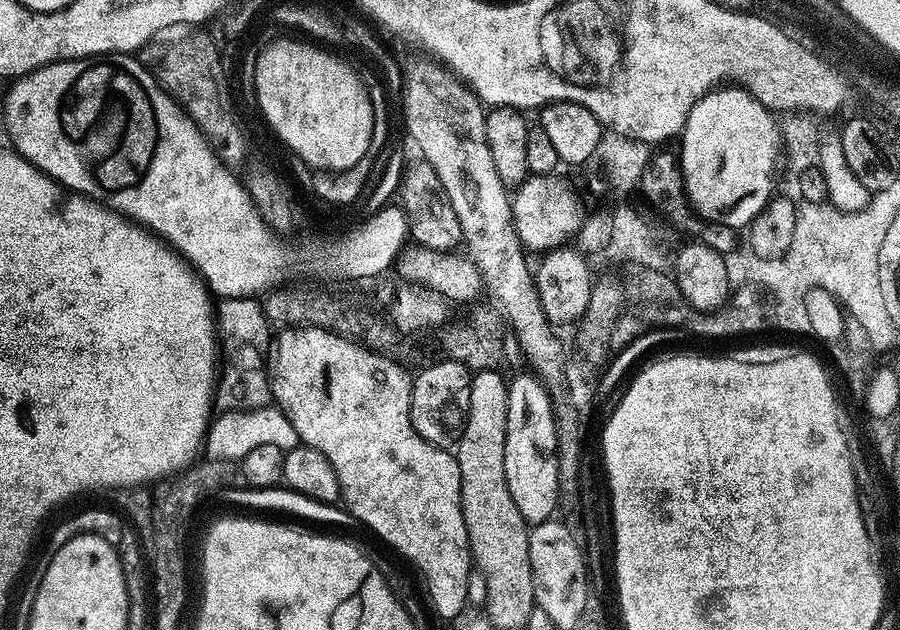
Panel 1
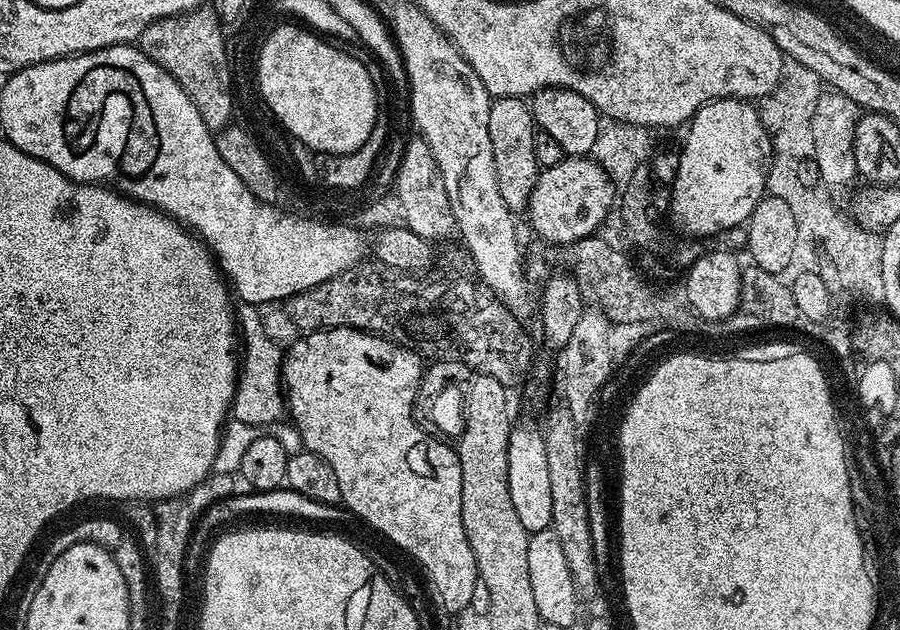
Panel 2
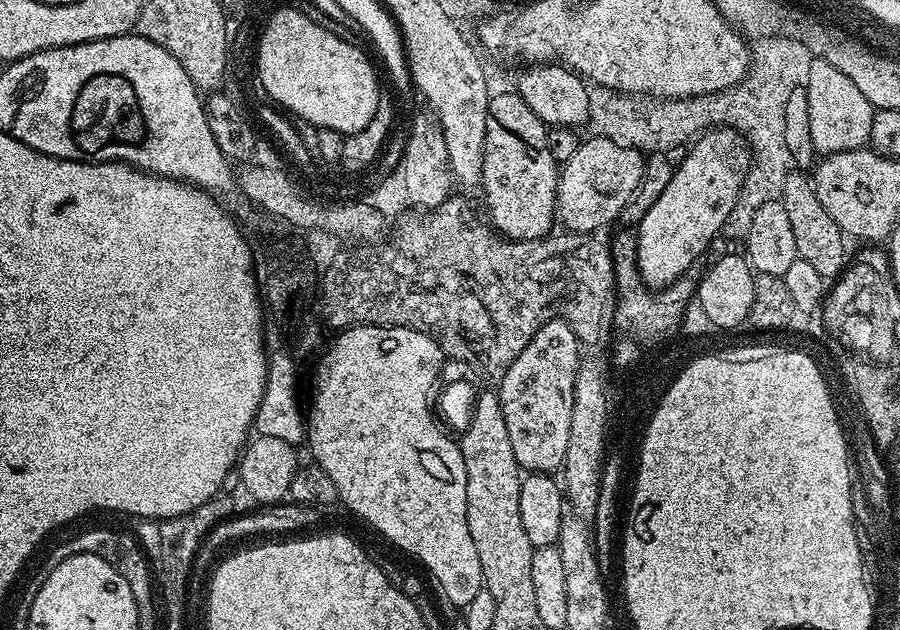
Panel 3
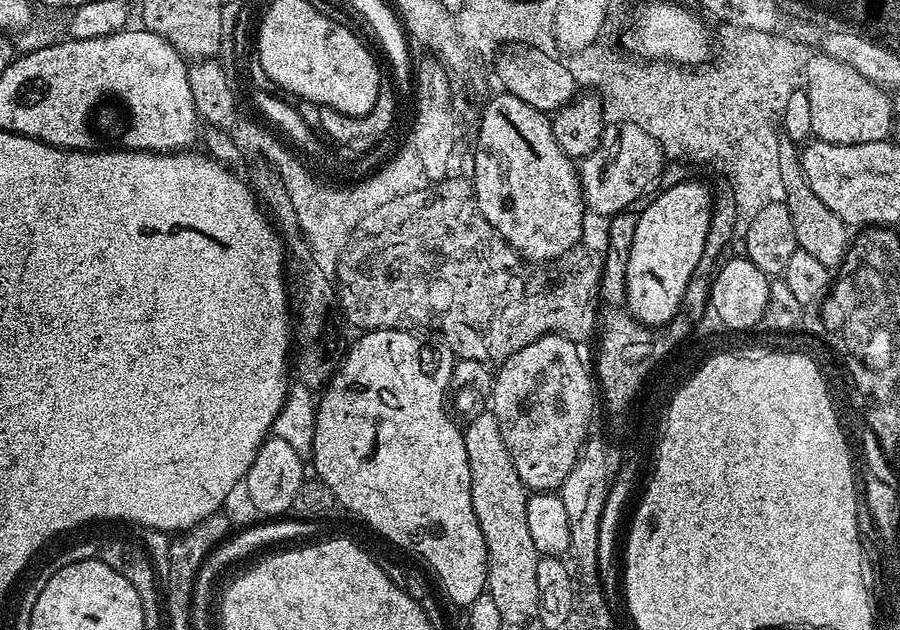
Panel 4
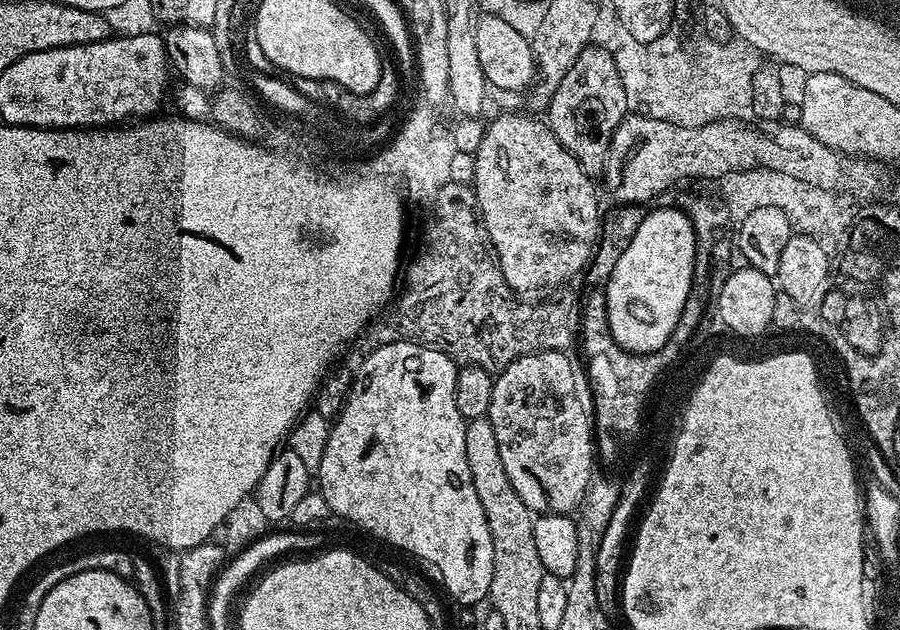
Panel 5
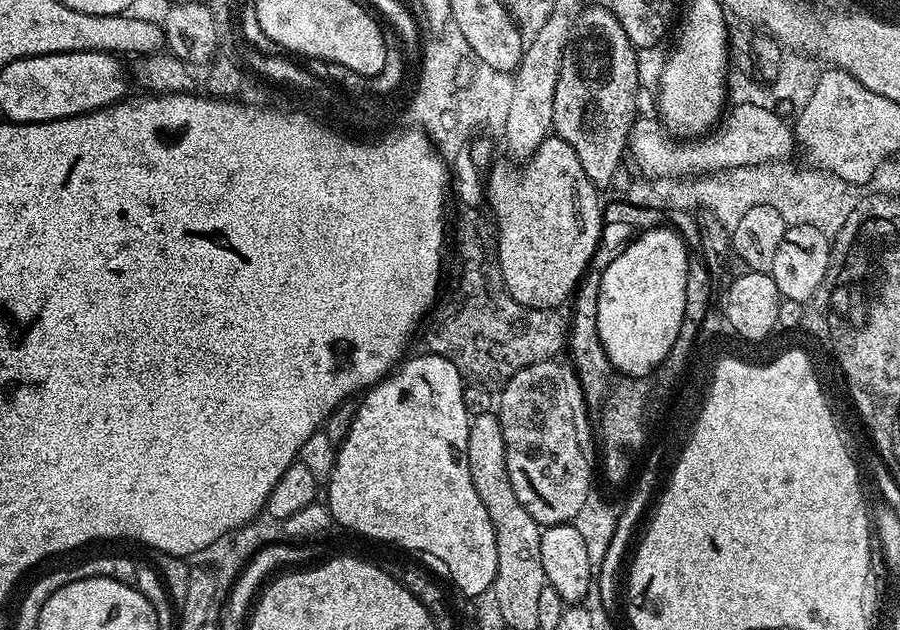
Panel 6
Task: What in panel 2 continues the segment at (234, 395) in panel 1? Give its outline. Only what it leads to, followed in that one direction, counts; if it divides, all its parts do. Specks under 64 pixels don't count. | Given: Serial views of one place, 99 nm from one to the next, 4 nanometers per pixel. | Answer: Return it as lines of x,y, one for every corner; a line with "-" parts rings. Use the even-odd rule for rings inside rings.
241,303
237,327
242,355
237,373
236,394
230,409
233,419
257,428
275,425
286,412
283,393
283,347
268,334
257,305

